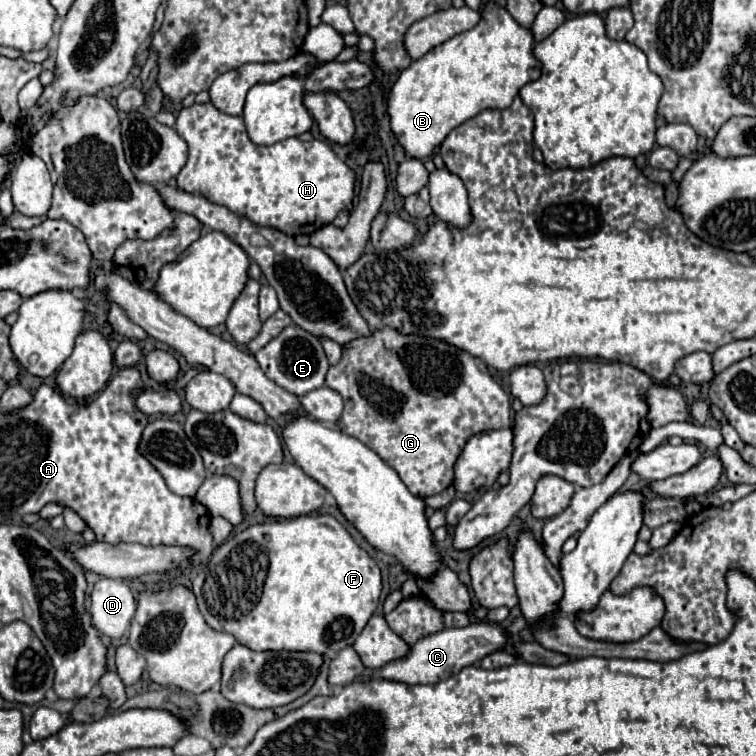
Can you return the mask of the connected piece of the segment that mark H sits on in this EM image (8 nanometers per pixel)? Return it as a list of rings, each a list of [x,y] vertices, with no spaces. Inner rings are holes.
[[[211,102],[183,108],[177,116],[175,128],[189,144],[189,160],[177,176],[177,188],[191,194],[201,194],[215,204],[227,206],[231,212],[247,216],[257,226],[271,226],[289,236],[313,234],[317,228],[331,224],[339,210],[351,210],[355,174],[323,140],[301,142],[299,138],[287,138],[271,146],[257,146],[249,140],[241,116],[229,116]]]

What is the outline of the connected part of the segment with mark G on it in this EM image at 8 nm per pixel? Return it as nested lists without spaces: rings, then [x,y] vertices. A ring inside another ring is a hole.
[[[383,326],[383,328],[373,328],[369,336],[359,336],[355,340],[351,340],[349,344],[343,346],[343,356],[339,360],[339,364],[331,366],[329,372],[327,372],[327,380],[325,384],[333,390],[337,390],[345,402],[345,410],[337,422],[339,430],[357,438],[359,442],[363,442],[367,448],[371,448],[373,452],[379,454],[381,460],[385,460],[391,468],[397,470],[397,474],[401,476],[401,480],[405,482],[405,486],[409,488],[411,494],[415,496],[421,496],[421,498],[427,498],[427,496],[433,496],[433,494],[439,494],[443,492],[447,486],[453,484],[453,478],[455,478],[455,462],[457,458],[461,456],[467,440],[475,434],[481,434],[481,432],[487,432],[487,430],[499,430],[499,428],[509,428],[511,426],[511,402],[509,402],[509,396],[505,394],[505,390],[493,380],[493,376],[489,374],[489,368],[487,364],[481,360],[481,358],[475,358],[471,356],[469,352],[465,350],[459,350],[443,340],[435,340],[435,338],[427,338],[427,336],[417,336],[417,334],[401,334],[399,330],[395,328],[389,328],[389,326]]]

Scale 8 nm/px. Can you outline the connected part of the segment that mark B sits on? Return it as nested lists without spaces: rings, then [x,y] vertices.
[[[485,2],[485,4],[483,4],[483,10],[481,10],[481,20],[479,20],[479,24],[477,24],[475,28],[471,28],[471,30],[467,30],[467,32],[461,32],[461,34],[449,38],[447,42],[439,44],[437,48],[429,50],[423,58],[411,62],[411,66],[405,68],[405,70],[399,74],[397,82],[395,82],[393,88],[391,88],[391,94],[389,94],[389,108],[387,108],[387,112],[389,112],[389,116],[391,116],[391,130],[395,132],[397,142],[405,148],[405,152],[407,152],[409,156],[419,158],[419,160],[425,160],[425,158],[429,158],[429,156],[435,152],[435,148],[445,140],[445,136],[447,136],[453,128],[457,128],[457,126],[463,124],[465,120],[477,116],[481,110],[485,110],[485,108],[509,108],[511,102],[513,102],[513,98],[519,94],[519,90],[521,90],[525,84],[529,84],[529,82],[533,82],[533,80],[537,80],[537,78],[541,76],[541,62],[535,58],[533,46],[535,46],[535,40],[533,40],[533,32],[531,32],[529,28],[517,24],[517,22],[513,20],[513,16],[511,16],[503,6],[499,6],[497,2]]]

